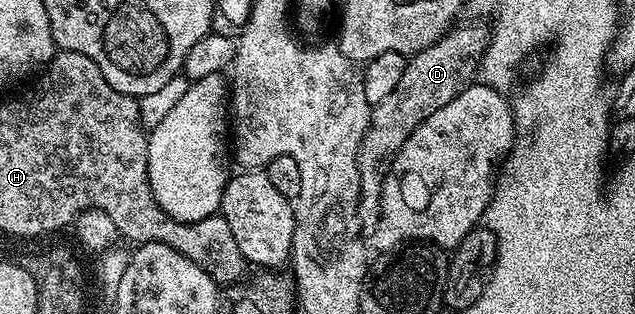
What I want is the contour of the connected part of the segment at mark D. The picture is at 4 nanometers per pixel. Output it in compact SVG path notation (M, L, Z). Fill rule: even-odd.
M461 24L451 27L450 31L440 37L432 46L415 52L413 56L409 57L404 66L404 75L400 77L400 83L396 86L396 90L392 90L392 94L388 94L388 98L384 98L384 102L371 107L370 125L360 142L360 150L358 151L360 190L362 191L356 213L359 221L373 221L377 217L378 203L380 202L386 171L390 169L394 155L398 153L400 146L404 146L406 139L414 133L416 126L420 126L428 117L436 114L436 110L440 110L440 106L448 106L448 102L452 102L452 98L456 98L459 92L471 83L473 76L470 75L473 72L475 75L479 71L482 55L485 54L486 48L490 44L490 28L482 24Z

